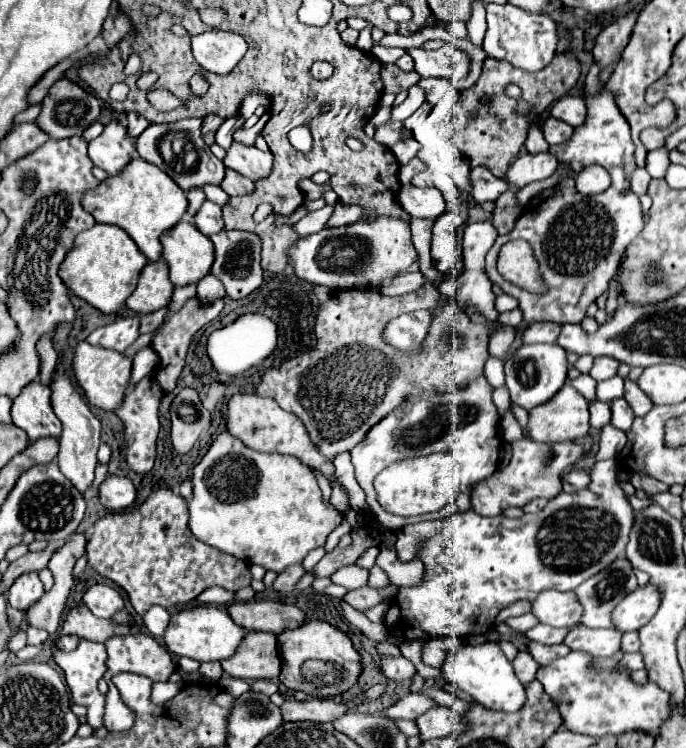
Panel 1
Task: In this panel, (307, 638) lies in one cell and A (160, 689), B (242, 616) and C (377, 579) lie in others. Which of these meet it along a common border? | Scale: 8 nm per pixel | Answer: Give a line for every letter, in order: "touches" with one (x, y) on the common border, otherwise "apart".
A: apart
B: touches (292, 628)
C: apart

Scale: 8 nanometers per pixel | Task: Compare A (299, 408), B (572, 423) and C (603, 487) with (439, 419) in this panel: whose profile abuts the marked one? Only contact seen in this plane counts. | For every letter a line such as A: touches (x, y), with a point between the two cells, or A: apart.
A: touches (406, 402)
B: apart
C: touches (412, 523)

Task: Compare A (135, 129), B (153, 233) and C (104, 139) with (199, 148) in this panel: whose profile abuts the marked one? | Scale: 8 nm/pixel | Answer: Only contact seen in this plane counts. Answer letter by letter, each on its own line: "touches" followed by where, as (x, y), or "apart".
A: touches (142, 131)
B: touches (162, 170)
C: touches (134, 146)

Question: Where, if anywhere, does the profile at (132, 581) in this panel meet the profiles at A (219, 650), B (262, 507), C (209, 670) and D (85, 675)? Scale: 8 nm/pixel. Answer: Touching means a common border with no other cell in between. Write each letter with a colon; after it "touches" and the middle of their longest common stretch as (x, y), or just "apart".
A: touches (183, 606)
B: touches (206, 543)
C: apart
D: apart

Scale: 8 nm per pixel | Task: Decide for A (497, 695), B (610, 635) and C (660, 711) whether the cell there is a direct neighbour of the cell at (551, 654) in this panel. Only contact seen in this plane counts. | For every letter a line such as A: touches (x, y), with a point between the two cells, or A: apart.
A: apart
B: touches (567, 646)
C: touches (556, 659)

